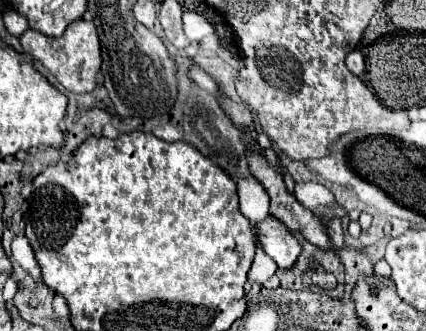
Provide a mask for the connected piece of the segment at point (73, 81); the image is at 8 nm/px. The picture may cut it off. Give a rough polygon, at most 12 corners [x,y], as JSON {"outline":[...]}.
{"outline":[[91,20],[73,22],[63,38],[37,30],[21,46],[67,90],[93,92],[101,44]]}

